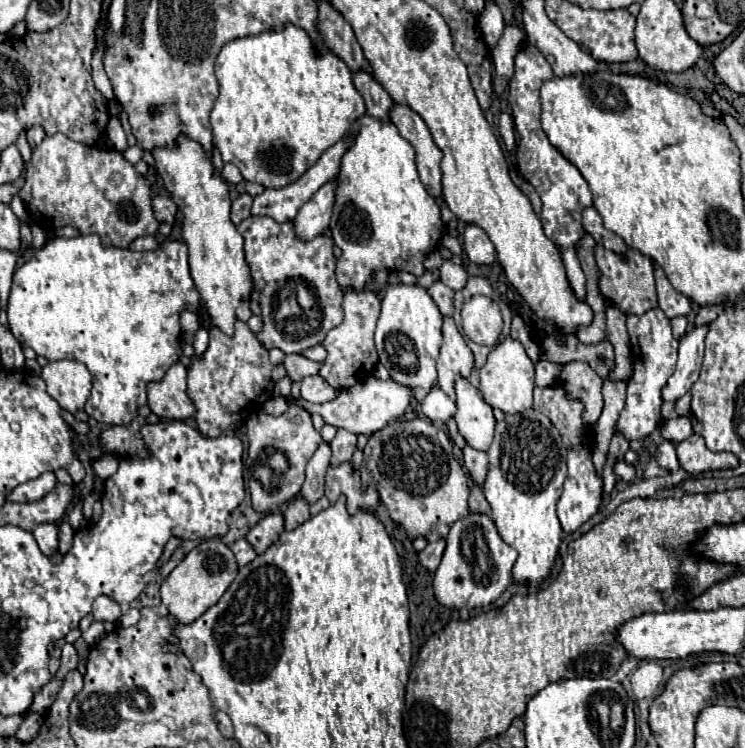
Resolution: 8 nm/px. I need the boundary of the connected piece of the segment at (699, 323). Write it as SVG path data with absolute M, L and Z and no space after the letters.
M709 305L709 307L699 309L697 315L695 315L695 327L705 327L705 325L709 325L721 311L723 311L723 305Z

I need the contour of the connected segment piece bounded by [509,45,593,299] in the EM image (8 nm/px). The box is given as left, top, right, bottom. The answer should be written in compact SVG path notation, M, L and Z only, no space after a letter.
M525 45L517 55L515 55L515 73L509 81L509 103L513 109L513 121L515 121L515 131L519 142L516 149L517 170L537 191L543 203L541 209L541 223L545 229L545 235L559 247L565 269L567 269L567 279L577 293L579 299L585 297L585 275L581 271L579 259L577 259L577 243L585 235L585 229L581 225L581 213L583 209L593 205L593 197L589 191L587 181L579 173L579 169L563 157L559 149L555 149L545 131L541 129L541 99L539 99L539 89L545 81L553 79L551 65L547 59L541 55L541 51L535 45Z

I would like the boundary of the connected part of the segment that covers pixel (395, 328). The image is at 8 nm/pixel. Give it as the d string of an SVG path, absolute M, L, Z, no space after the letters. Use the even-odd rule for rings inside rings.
M389 285L387 287L385 297L381 301L381 317L375 329L375 347L379 351L379 363L383 363L389 369L389 375L393 381L409 387L411 391L423 389L425 393L429 393L431 387L435 387L437 383L435 361L439 357L439 347L443 339L441 325L443 325L443 315L439 313L427 289L417 287L417 285ZM395 345L407 345L415 349L415 355L419 361L415 367L415 373L409 373L407 369L391 361Z

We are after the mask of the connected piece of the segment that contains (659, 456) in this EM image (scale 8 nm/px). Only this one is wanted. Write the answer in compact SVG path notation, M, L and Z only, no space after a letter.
M663 441L659 447L657 447L657 453L655 453L655 461L667 469L669 473L675 473L679 469L679 461L677 461L677 455L675 455L675 445L669 443L669 441Z

